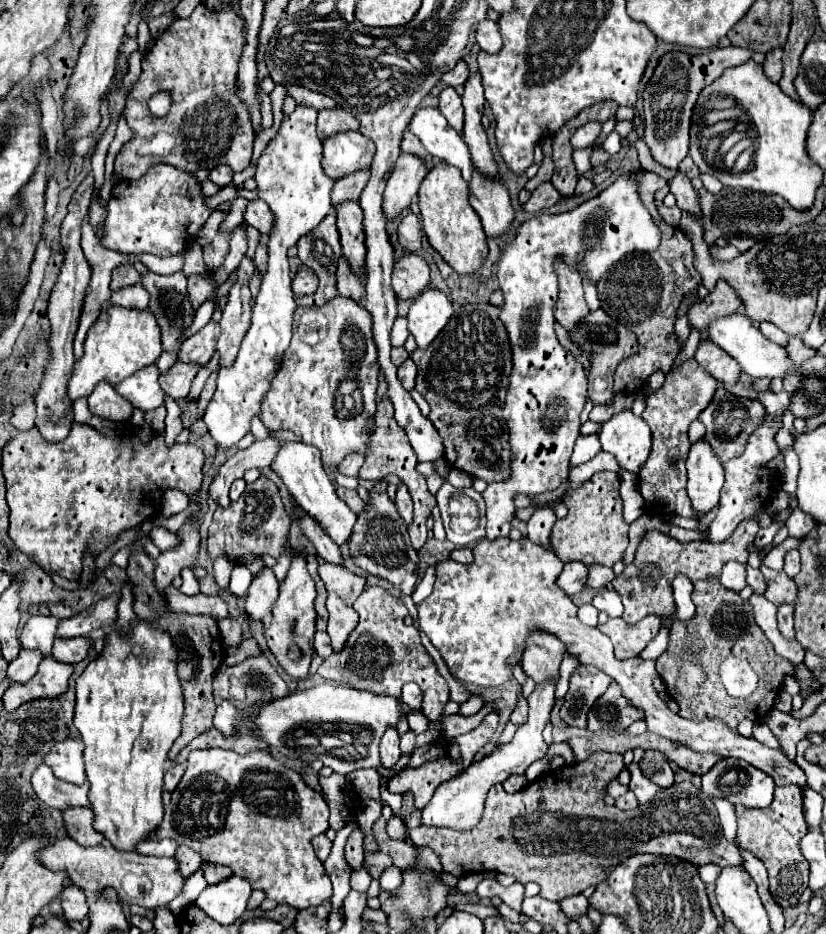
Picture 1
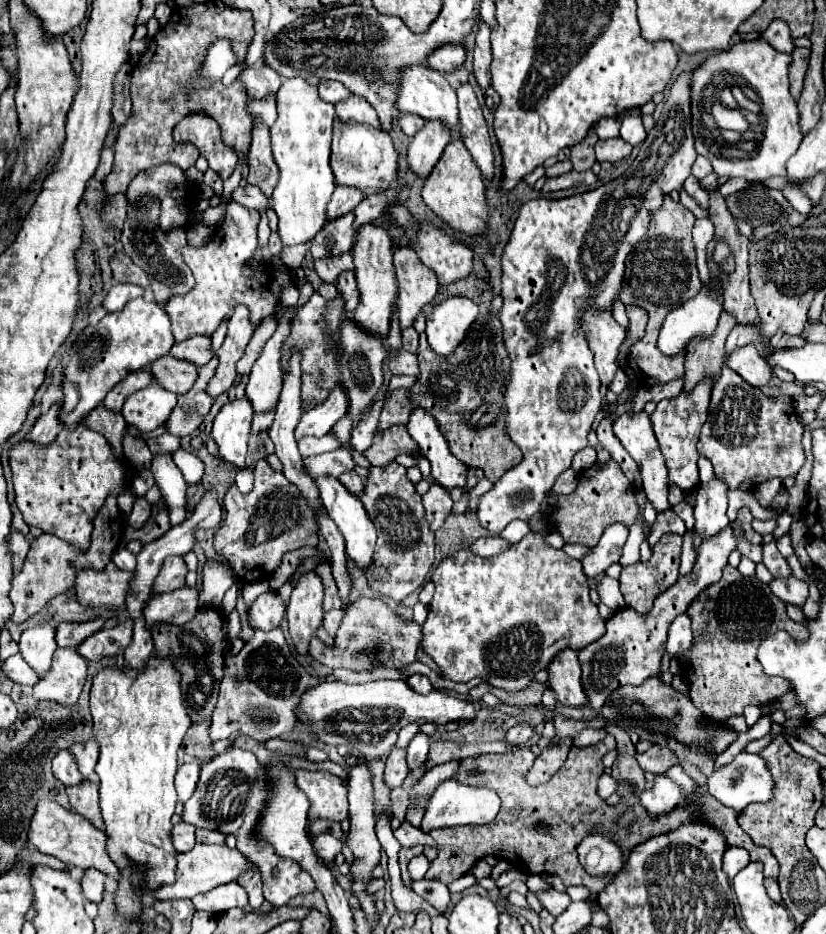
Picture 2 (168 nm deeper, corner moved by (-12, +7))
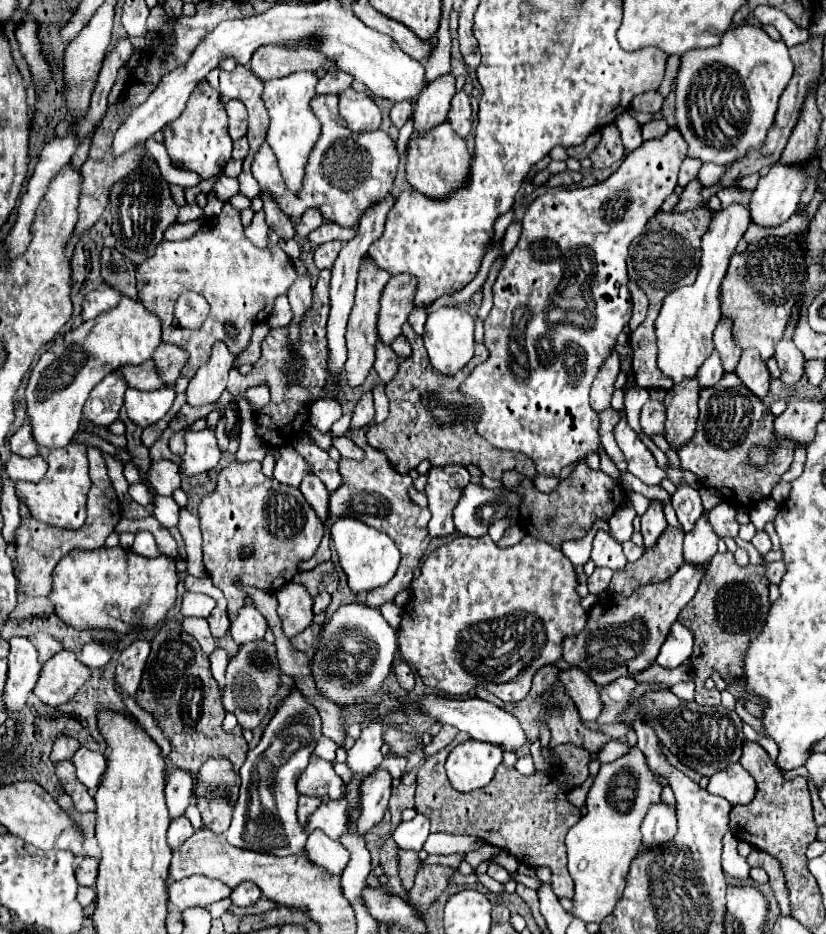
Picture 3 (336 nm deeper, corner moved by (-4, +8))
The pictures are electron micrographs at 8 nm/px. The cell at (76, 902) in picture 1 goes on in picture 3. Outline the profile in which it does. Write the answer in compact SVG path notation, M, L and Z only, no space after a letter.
M83 858L81 864L77 866L75 874L77 874L77 882L81 886L95 886L95 878L97 878L97 858Z

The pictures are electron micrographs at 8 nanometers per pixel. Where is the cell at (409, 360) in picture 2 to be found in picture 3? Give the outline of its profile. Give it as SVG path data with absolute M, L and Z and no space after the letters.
M383 342L375 344L375 364L373 364L375 372L379 374L379 378L387 384L399 368L399 356L391 350L391 346L385 346Z

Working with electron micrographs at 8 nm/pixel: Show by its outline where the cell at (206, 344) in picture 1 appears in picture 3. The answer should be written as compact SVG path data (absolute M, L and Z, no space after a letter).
M161 344L155 350L151 360L157 364L157 374L165 380L165 384L173 386L175 380L179 378L179 372L181 372L185 360L187 360L187 354L179 346Z

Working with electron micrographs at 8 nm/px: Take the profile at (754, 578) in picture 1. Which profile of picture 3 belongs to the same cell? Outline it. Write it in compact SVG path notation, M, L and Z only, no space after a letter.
M721 502L711 510L703 512L705 518L709 520L709 524L713 526L713 530L717 532L717 536L731 536L737 538L739 532L739 524L735 522L735 508Z

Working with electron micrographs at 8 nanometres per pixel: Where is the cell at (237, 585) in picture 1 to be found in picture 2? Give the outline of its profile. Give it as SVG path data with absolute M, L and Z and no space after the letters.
M235 583L227 593L225 593L225 599L223 599L223 605L219 605L219 609L227 615L231 609L235 609L235 597L237 597L237 591L239 591L239 583Z

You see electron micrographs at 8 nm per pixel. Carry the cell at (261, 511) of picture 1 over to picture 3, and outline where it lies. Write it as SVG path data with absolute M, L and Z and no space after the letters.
M231 462L227 468L223 468L219 472L217 488L211 494L203 496L199 502L199 520L203 532L203 564L213 584L221 588L229 602L227 610L231 622L237 618L237 612L245 606L247 598L247 594L237 588L237 582L241 582L243 586L277 592L277 588L291 582L299 572L299 562L309 560L315 554L325 534L325 528L317 520L317 514L313 512L309 502L301 496L299 488L291 488L277 482L275 478L267 478L261 472L261 462Z

